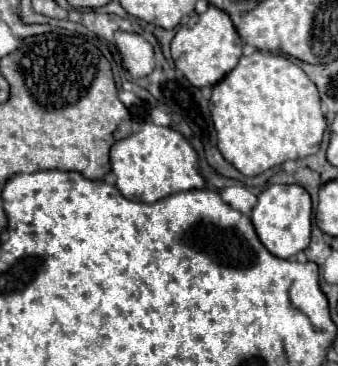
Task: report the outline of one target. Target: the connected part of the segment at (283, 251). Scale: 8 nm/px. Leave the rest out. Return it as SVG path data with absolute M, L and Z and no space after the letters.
M272 185L258 195L258 203L252 209L252 225L256 229L262 245L280 259L290 259L304 251L310 243L310 223L312 223L312 201L304 187L300 185Z

